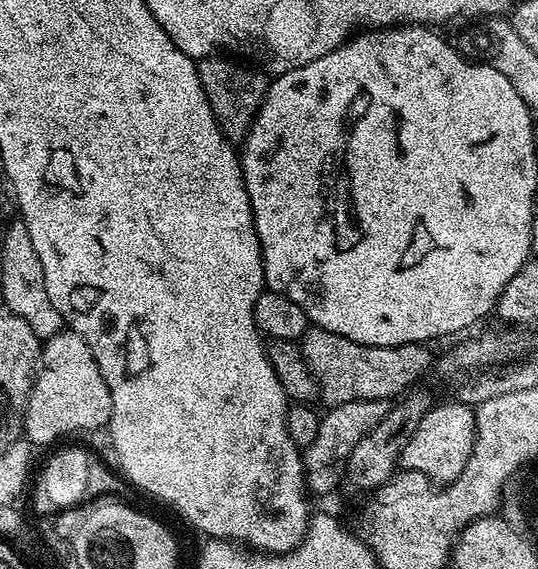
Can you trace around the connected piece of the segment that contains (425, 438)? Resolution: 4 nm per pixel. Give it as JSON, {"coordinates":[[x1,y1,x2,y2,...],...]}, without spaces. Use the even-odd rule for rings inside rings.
{"coordinates":[[455,399,450,400,450,405,440,405,430,409,429,414,421,420,415,435,411,435,407,447,403,447,400,464,406,469,423,471,423,475,427,475,434,483,448,483,458,477,463,467,467,465,467,459,473,450,473,440,477,434,477,419,470,406,460,405]]}

